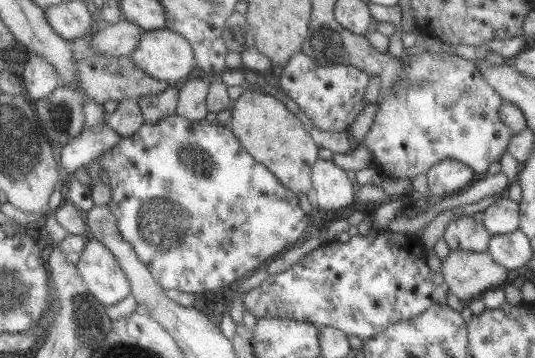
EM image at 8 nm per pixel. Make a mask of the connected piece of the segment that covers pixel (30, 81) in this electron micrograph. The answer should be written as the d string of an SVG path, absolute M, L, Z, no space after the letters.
M30 54L26 66L24 66L24 89L27 90L30 100L36 102L40 98L48 97L59 85L58 72L54 70L48 60L44 60L36 54Z

